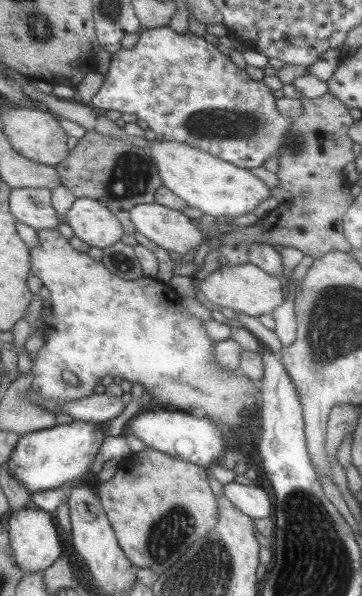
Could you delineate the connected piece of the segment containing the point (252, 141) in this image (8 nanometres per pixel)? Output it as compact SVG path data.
M167 24L158 28L141 30L139 38L133 47L120 47L119 50L112 52L107 73L103 76L104 79L99 90L89 99L89 105L91 107L95 109L118 110L121 113L133 113L136 118L140 118L147 123L147 126L153 131L153 134L155 134L155 139L174 140L180 143L190 144L191 147L199 148L199 150L211 156L216 156L218 159L224 160L239 168L255 168L261 166L263 160L269 158L269 156L276 157L277 149L280 147L281 143L284 143L284 136L290 125L289 117L281 116L280 112L276 109L274 103L275 98L271 95L262 80L251 80L243 68L237 68L236 64L233 64L229 57L219 53L214 44L201 38L201 36L195 36L195 34L191 34L189 31L184 34L177 34L177 32L173 32Z

